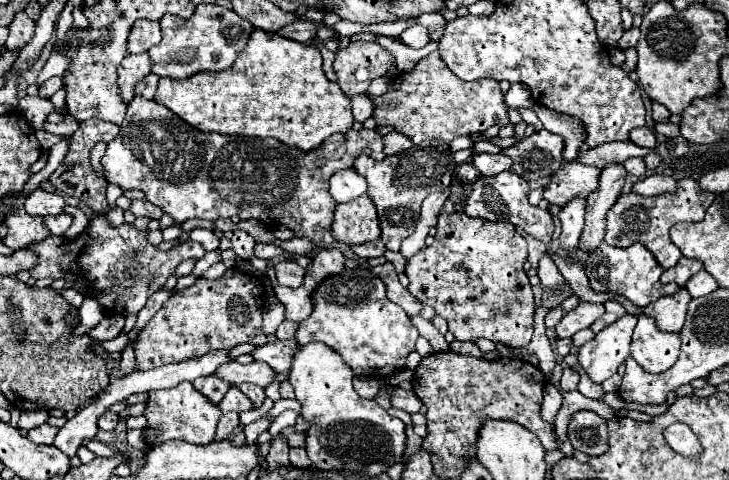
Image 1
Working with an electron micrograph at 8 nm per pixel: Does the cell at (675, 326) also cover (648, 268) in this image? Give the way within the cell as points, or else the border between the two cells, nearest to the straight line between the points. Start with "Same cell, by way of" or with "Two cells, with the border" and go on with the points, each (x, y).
Two cells, with the border (642, 309), (663, 296), (678, 292), (680, 287)

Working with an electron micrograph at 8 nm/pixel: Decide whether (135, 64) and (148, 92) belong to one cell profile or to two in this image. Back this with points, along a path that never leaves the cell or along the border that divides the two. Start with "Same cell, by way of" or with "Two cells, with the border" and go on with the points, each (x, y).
Two cells, with the border (134, 95), (135, 84), (138, 83), (139, 80), (145, 78), (147, 74), (151, 73)

